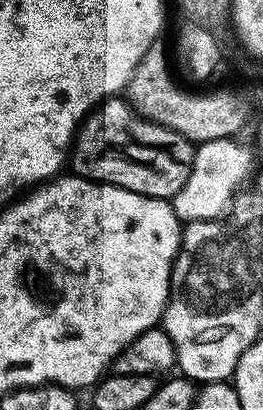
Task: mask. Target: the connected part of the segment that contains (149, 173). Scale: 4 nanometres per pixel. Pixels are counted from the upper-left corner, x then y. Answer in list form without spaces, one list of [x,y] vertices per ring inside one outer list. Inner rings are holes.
[[[114,97],[94,107],[78,127],[71,148],[71,171],[95,183],[126,187],[131,193],[152,199],[172,200],[191,173],[194,150],[193,142],[175,129],[145,119],[124,98]]]

